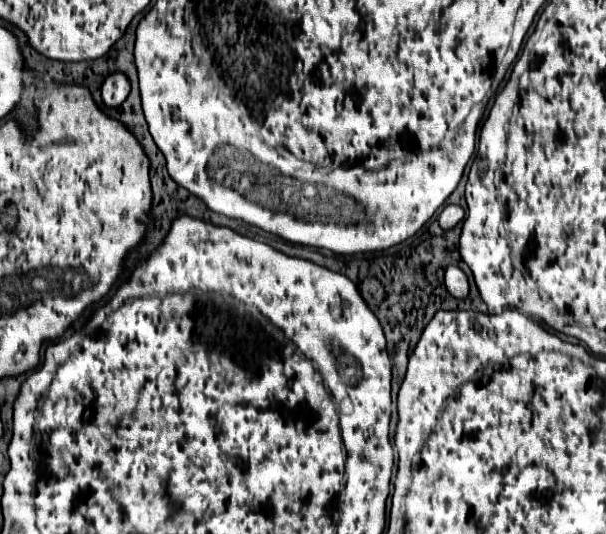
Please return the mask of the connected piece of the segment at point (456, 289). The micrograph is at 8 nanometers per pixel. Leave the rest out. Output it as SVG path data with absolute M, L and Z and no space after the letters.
M449 265L445 269L445 285L447 285L447 291L457 299L465 299L469 295L467 275L457 265Z

